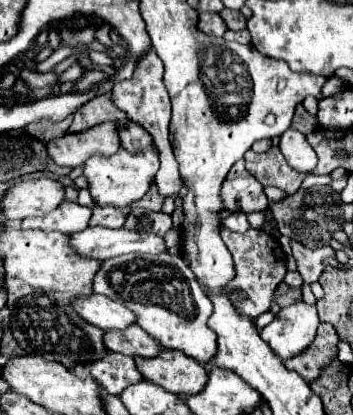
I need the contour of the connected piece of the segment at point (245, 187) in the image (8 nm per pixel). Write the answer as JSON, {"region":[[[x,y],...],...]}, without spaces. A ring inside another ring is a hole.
{"region":[[[238,160],[226,176],[220,190],[220,198],[224,198],[226,212],[262,212],[272,232],[278,232],[276,220],[272,220],[272,212],[268,208],[268,198],[262,192],[262,184],[248,174],[248,170],[244,168],[244,160]]]}

